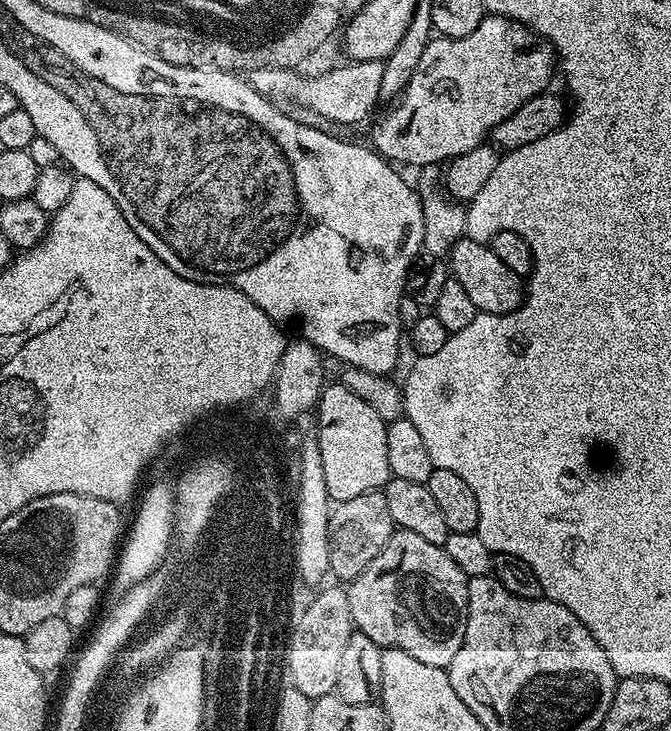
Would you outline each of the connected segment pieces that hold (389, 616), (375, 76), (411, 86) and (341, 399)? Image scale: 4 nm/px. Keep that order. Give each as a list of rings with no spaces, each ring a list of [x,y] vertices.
[[[393,531],[386,550],[347,585],[353,625],[381,649],[406,650],[426,666],[447,669],[466,634],[468,577],[454,566],[450,554],[418,534]]]
[[[378,60],[344,62],[341,68],[332,68],[321,76],[312,77],[299,76],[300,72],[291,68],[266,68],[247,81],[255,92],[273,102],[293,100],[304,108],[312,107],[324,120],[333,120],[336,124],[360,124],[372,111],[377,111],[383,69],[383,63]]]
[[[485,15],[484,20],[462,38],[437,35],[426,46],[418,66],[414,66],[414,74],[410,74],[410,82],[400,93],[398,102],[389,107],[393,107],[389,112],[379,113],[380,121],[372,128],[371,147],[393,165],[413,164],[416,170],[452,161],[485,143],[498,122],[510,118],[522,102],[545,91],[552,68],[554,72],[557,64],[551,44],[531,32],[525,24],[505,16]]]
[[[339,382],[330,383],[323,389],[318,403],[320,424],[316,428],[318,445],[322,452],[322,474],[326,476],[326,490],[333,501],[346,498],[358,498],[358,494],[366,494],[383,489],[392,476],[390,462],[386,462],[386,421],[378,418],[378,414],[358,394]]]

